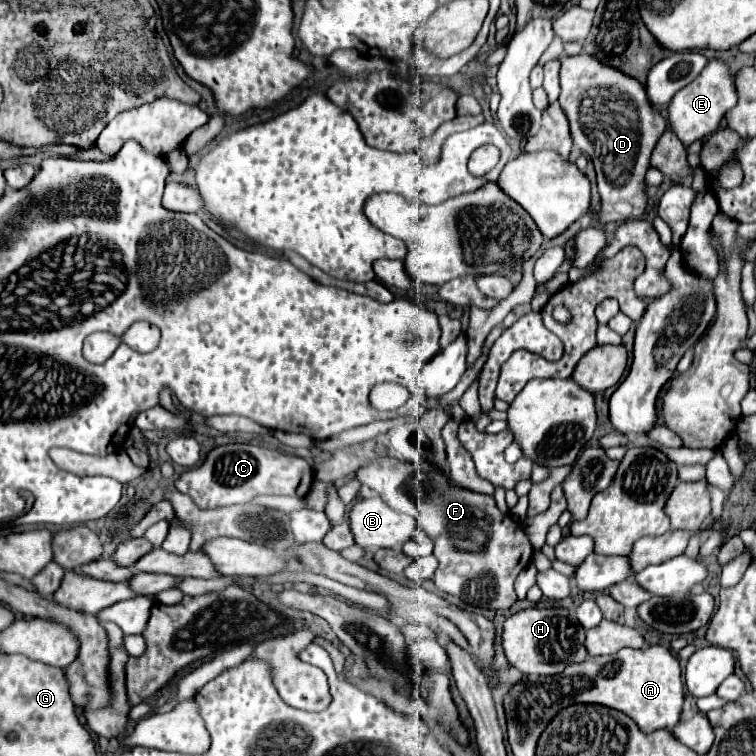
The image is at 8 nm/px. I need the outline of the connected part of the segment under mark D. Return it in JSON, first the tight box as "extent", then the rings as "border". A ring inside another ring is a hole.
{"extent":[558,55,666,223],"border":[[[558,55],[560,59],[560,107],[570,123],[574,145],[586,153],[598,175],[602,197],[600,223],[636,219],[646,209],[644,175],[650,167],[650,155],[656,141],[666,131],[666,119],[648,103],[644,87],[622,71],[580,55]],[[630,115],[636,115],[632,121]]]}

